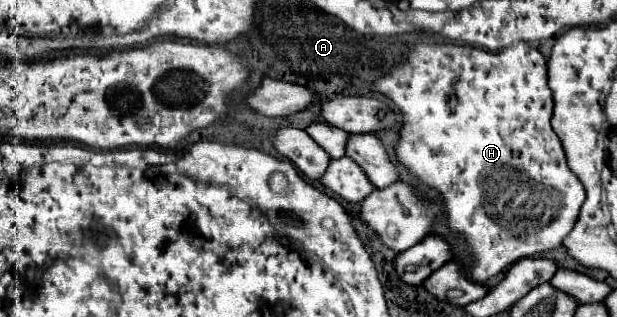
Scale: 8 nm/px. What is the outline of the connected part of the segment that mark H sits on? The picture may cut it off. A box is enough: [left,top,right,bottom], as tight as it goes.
[373,35,585,283]

